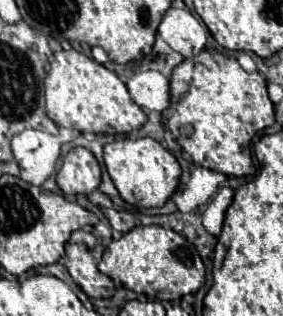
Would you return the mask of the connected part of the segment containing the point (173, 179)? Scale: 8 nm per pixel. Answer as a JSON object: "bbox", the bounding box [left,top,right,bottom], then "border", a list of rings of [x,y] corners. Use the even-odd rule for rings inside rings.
{"bbox":[104,138,180,208],"border":[[[124,138],[104,146],[106,170],[120,192],[122,200],[138,208],[160,208],[174,194],[180,180],[180,166],[176,158],[154,138]]]}

